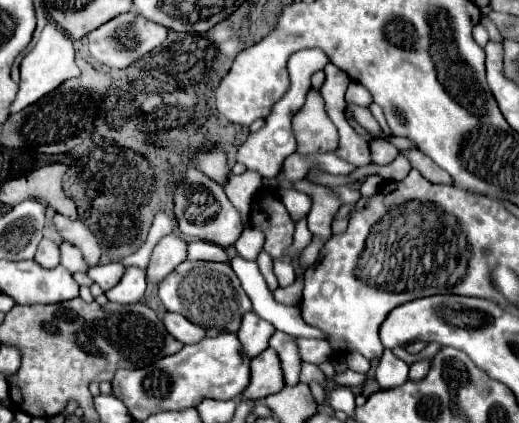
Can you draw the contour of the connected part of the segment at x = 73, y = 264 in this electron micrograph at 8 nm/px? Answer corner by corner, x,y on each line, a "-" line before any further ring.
61,244
59,246
59,250
61,250
61,266
65,266
71,274
73,272
77,272
77,270
87,270
89,266
85,266
85,260
81,258
81,252
75,248
75,246
69,246
69,244

